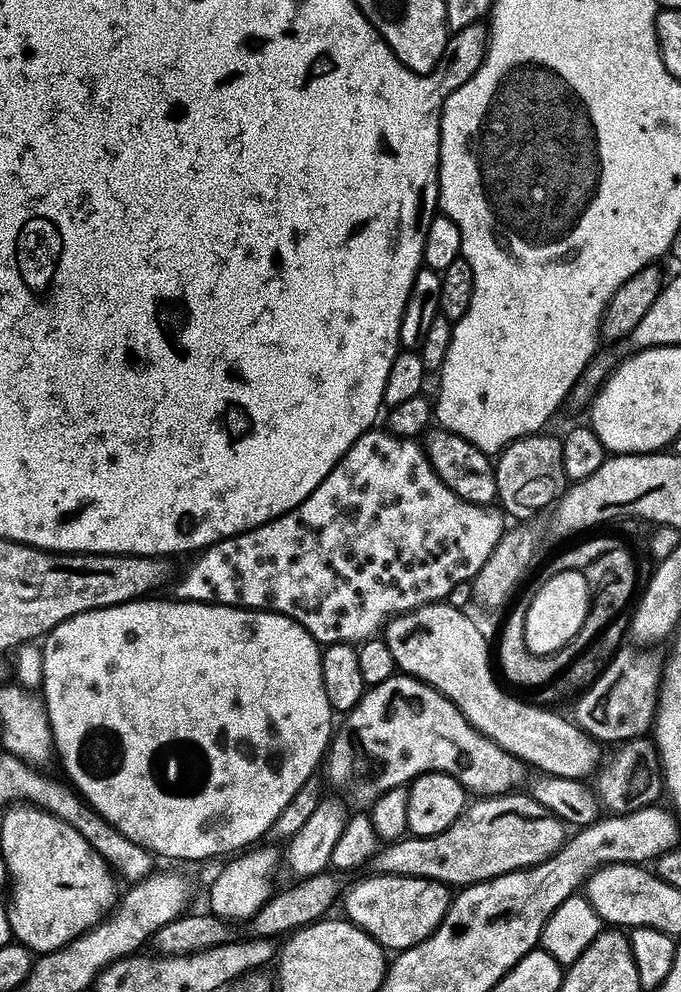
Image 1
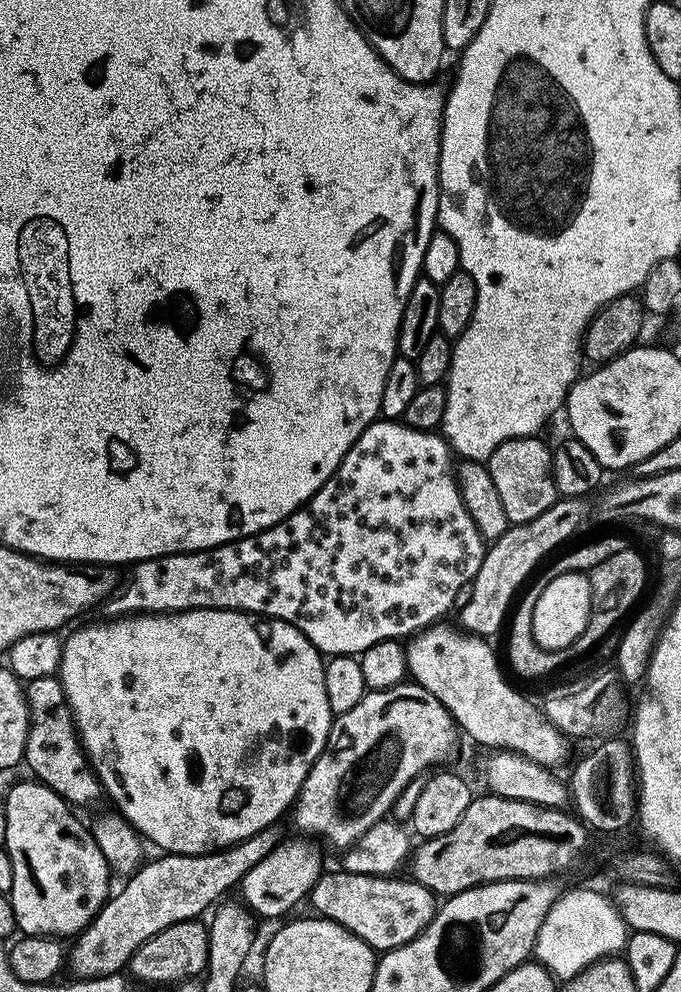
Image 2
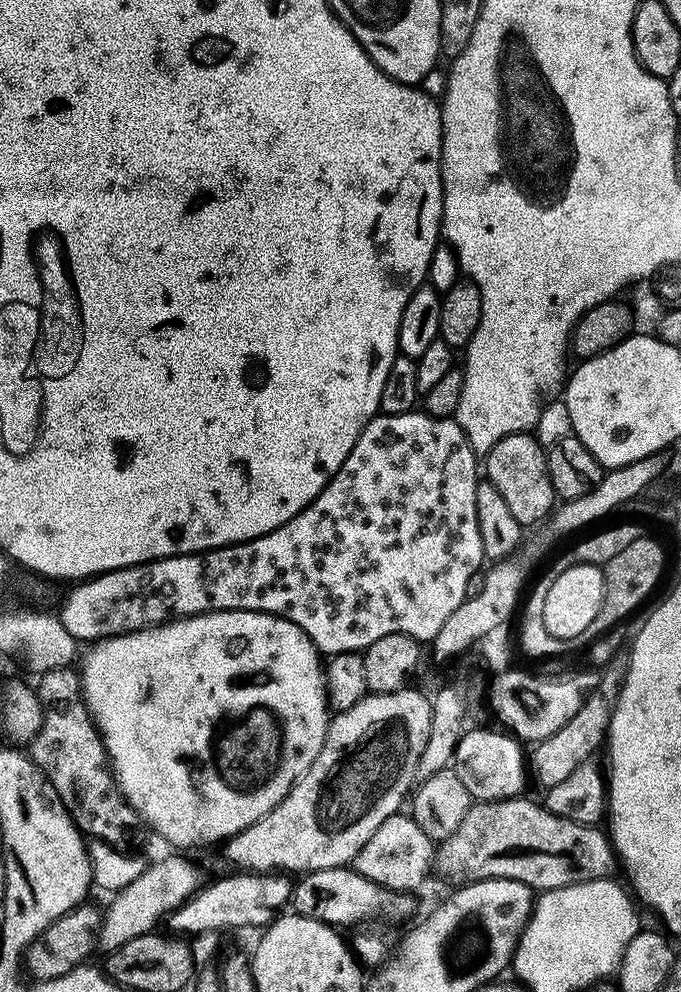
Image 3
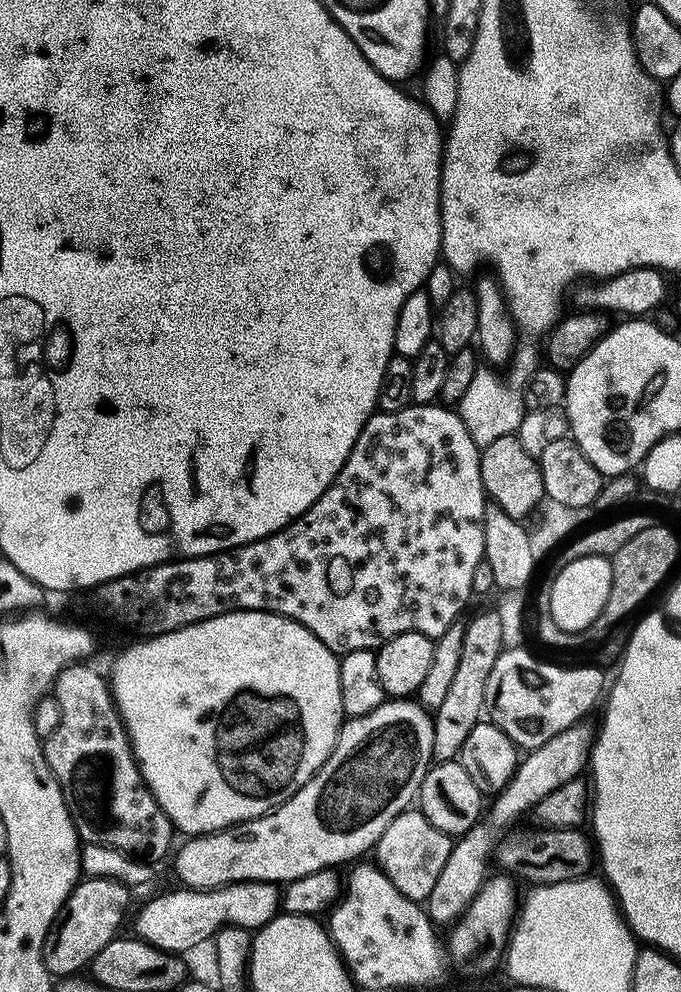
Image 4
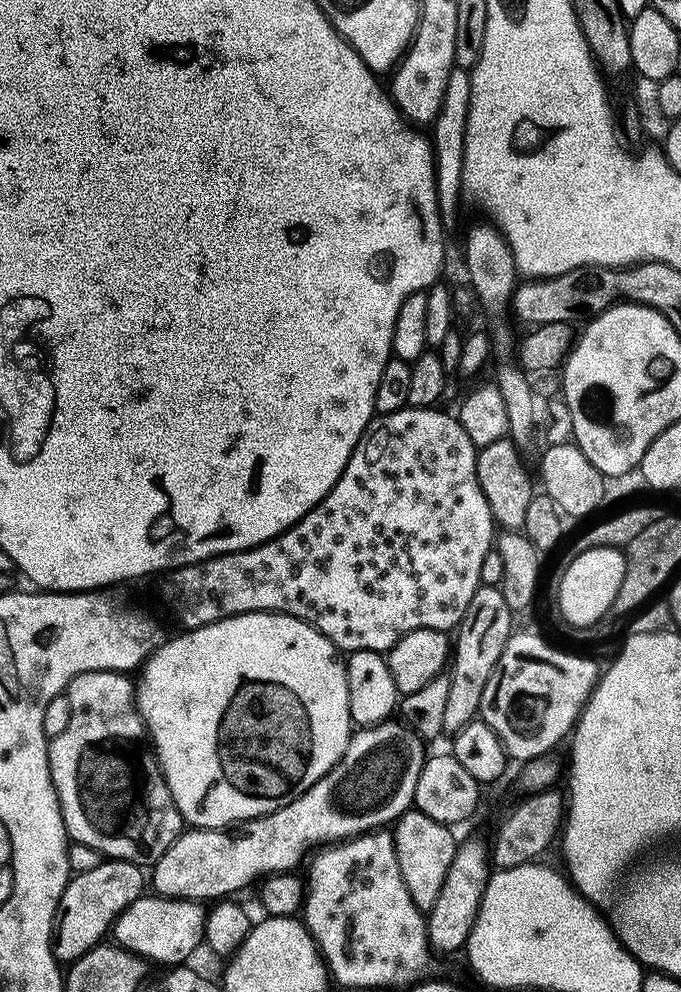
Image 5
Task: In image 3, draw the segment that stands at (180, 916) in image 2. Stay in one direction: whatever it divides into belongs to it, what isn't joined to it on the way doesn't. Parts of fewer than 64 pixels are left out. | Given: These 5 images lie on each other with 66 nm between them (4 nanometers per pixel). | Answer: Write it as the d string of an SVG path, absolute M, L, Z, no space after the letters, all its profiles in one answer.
M172 855L176 856L170 857L169 860L160 860L158 862L156 860L136 882L128 888L115 893L113 900L116 901L113 902L108 912L106 910L102 918L102 927L98 937L98 948L101 953L103 951L104 954L117 952L119 948L126 946L126 942L134 942L134 938L153 935L153 933L159 929L156 928L159 924L167 921L172 913L177 912L177 910L188 903L197 892L205 887L206 879L204 880L203 874L200 873L190 861L183 860L183 858L180 857L183 855Z

